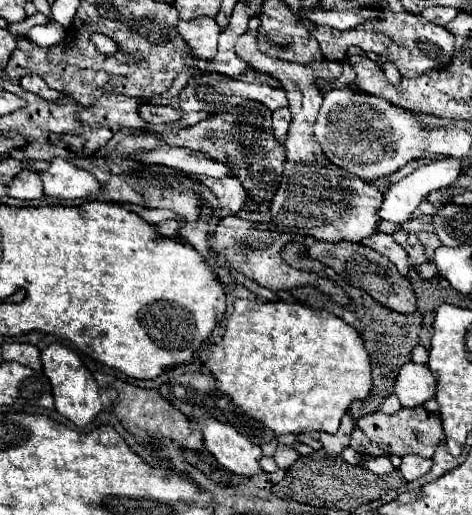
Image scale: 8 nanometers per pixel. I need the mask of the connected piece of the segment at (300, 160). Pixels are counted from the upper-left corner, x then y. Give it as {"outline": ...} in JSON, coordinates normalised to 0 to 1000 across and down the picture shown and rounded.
{"outline":[[[534,33],[525,45],[525,60],[500,76],[498,101],[513,111],[534,134],[572,142],[602,161],[602,177],[610,181],[619,239],[606,266],[606,317],[597,336],[597,355],[589,367],[593,379],[593,410],[610,410],[610,421],[631,421],[631,433],[661,433],[661,445],[678,445],[682,456],[746,456],[767,468],[801,449],[809,425],[801,406],[814,390],[809,371],[725,324],[703,320],[686,301],[678,278],[665,266],[665,239],[682,204],[678,177],[665,169],[665,153],[716,153],[725,142],[725,126],[716,118],[682,118],[678,126],[627,126],[602,122],[593,115],[576,115],[542,95],[551,37]]]}

